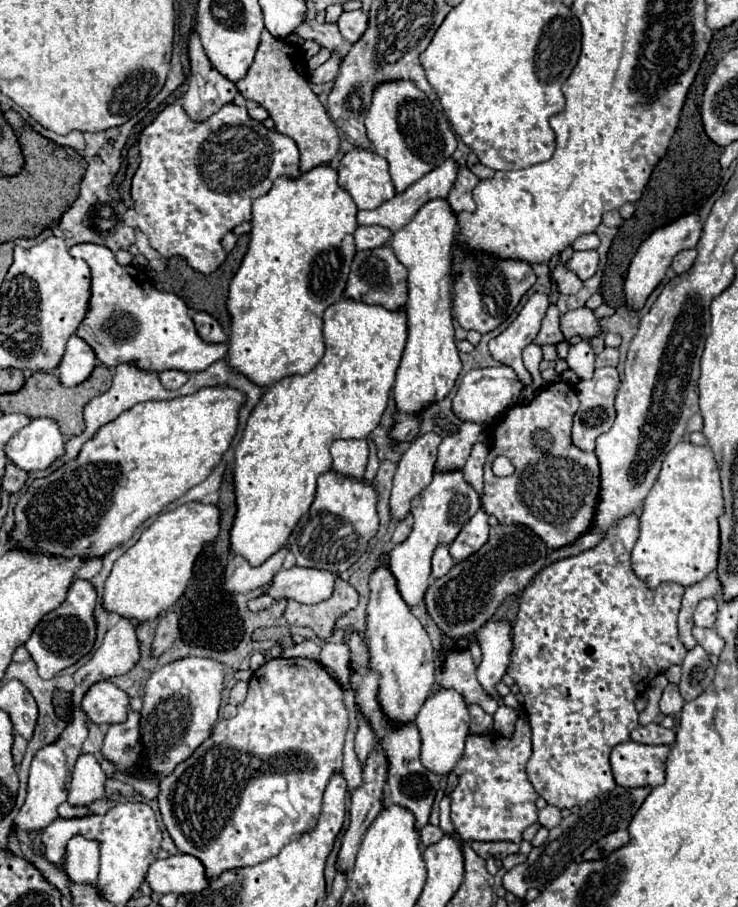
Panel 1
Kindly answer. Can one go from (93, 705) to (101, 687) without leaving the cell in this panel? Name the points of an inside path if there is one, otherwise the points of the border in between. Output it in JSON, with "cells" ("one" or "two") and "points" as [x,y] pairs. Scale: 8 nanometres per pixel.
{"cells":"one","points":[[92,704],[96,690]]}

